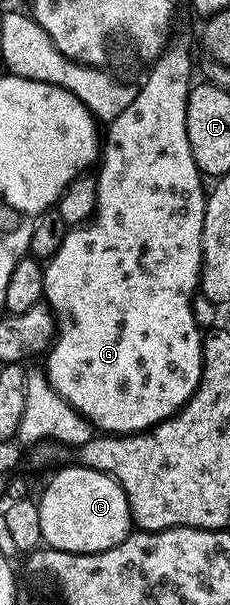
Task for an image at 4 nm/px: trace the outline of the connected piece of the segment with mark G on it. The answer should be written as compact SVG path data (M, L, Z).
M175 33L171 37L170 41L166 44L166 49L163 50L160 57L154 59L149 63L148 69L150 70L146 74L146 79L142 82L142 87L139 85L134 91L134 99L132 104L128 104L128 108L124 108L124 112L120 112L120 116L116 116L116 120L112 120L108 123L104 130L104 141L100 146L100 161L97 163L96 171L96 208L94 209L92 217L73 227L67 229L62 243L51 258L45 263L42 275L44 276L44 288L42 289L44 295L44 301L49 306L51 312L54 313L54 320L56 323L56 333L53 342L50 344L50 349L46 351L44 355L44 373L46 378L50 382L50 386L54 389L60 397L67 402L68 405L78 414L81 414L83 418L90 421L91 427L95 431L102 434L141 434L144 430L150 430L156 424L160 424L166 418L170 418L175 412L182 409L189 398L191 398L196 392L196 388L200 384L200 376L202 375L202 343L204 341L203 331L198 331L198 318L194 315L194 294L199 293L200 287L198 281L202 275L202 233L204 232L204 212L206 211L206 195L207 191L202 190L202 182L204 182L203 175L198 172L198 165L196 160L192 160L192 148L188 144L188 128L186 127L186 117L188 116L188 96L190 95L190 88L192 85L192 79L190 79L190 73L194 70L194 62L190 59L190 38L186 34Z

